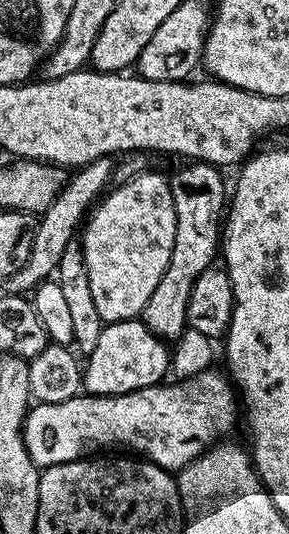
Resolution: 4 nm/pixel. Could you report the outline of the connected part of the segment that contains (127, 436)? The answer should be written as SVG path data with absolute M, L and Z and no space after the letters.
M217 370L201 371L191 379L170 381L165 385L145 387L123 395L91 395L81 393L60 404L35 402L26 415L26 428L22 436L28 453L39 469L55 467L72 460L85 459L105 452L112 447L127 447L127 452L137 453L149 462L171 473L177 473L187 467L193 459L198 459L209 451L220 437L226 437L240 419L240 403L235 388L225 374L217 375Z

